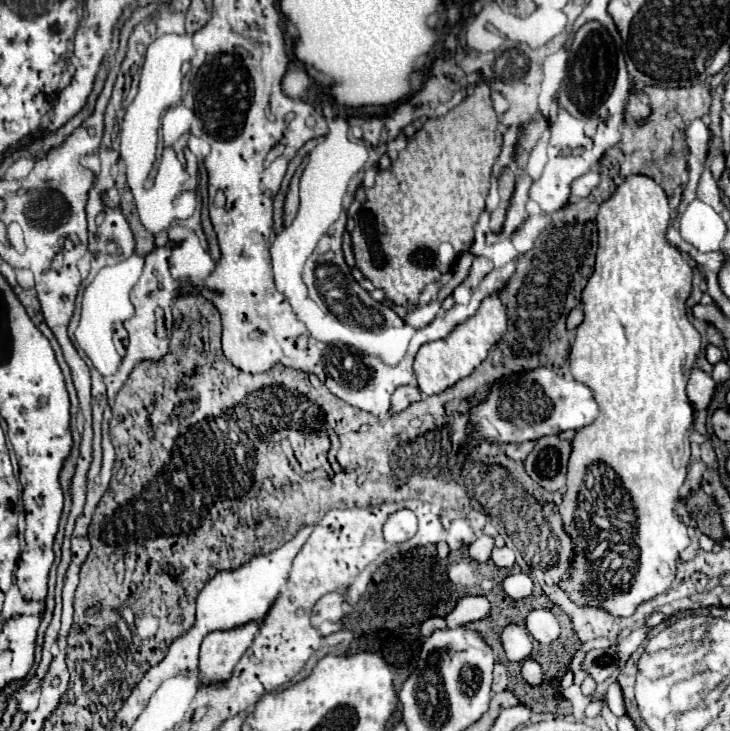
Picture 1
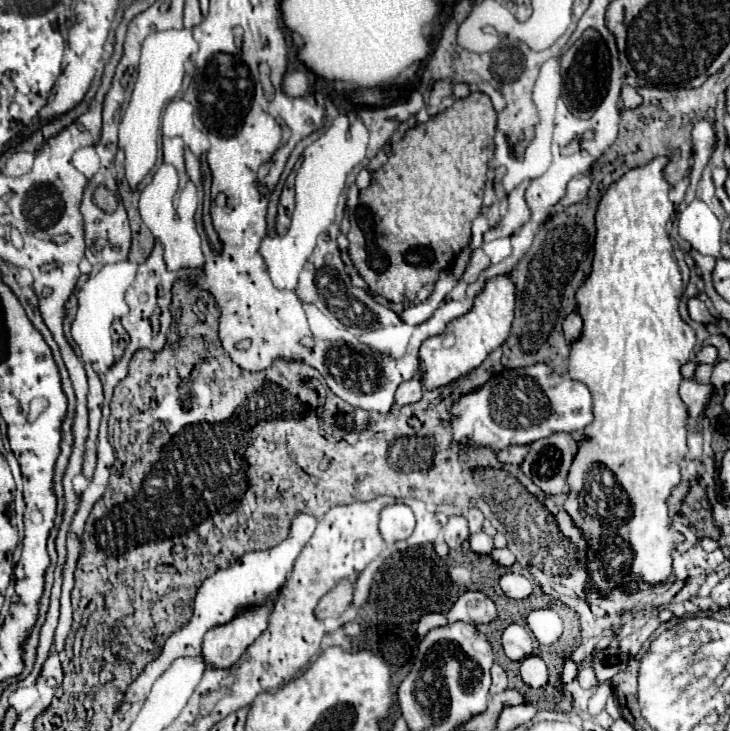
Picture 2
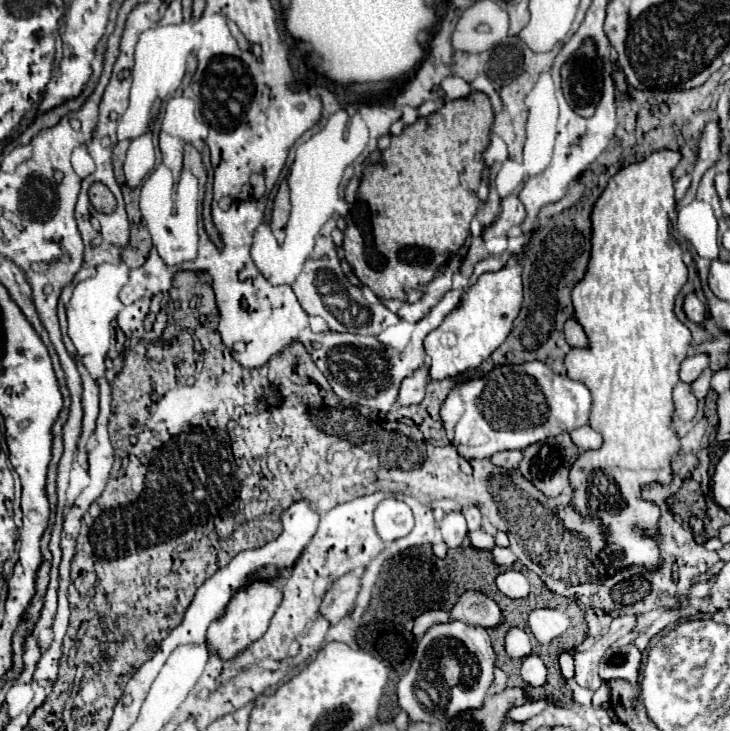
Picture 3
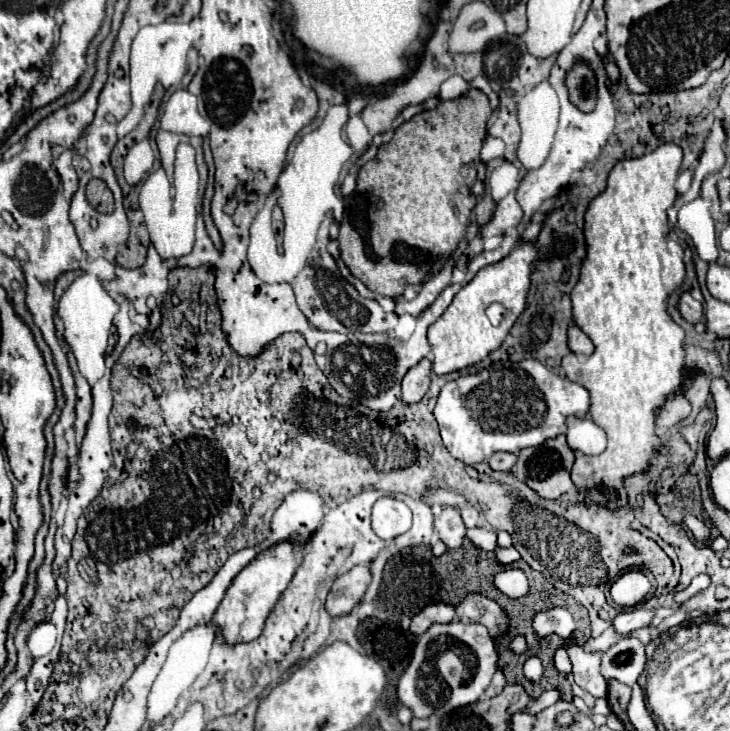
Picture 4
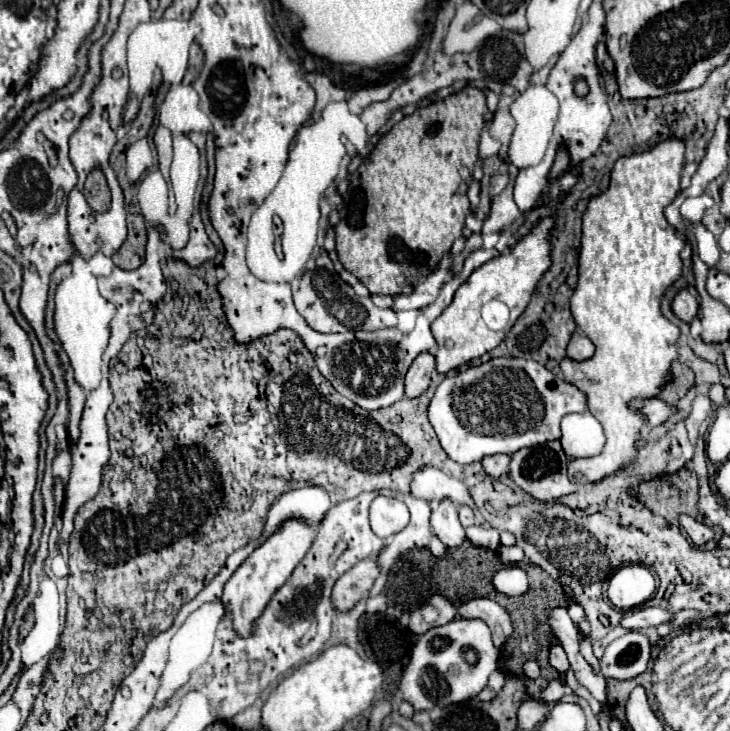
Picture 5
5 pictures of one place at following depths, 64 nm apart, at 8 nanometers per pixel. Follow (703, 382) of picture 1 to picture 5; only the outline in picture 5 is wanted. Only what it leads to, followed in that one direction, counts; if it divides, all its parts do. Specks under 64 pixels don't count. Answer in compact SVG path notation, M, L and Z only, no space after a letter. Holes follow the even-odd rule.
M654 398L654 400L634 400L632 402L632 408L634 410L640 410L642 414L648 416L648 424L654 428L654 426L660 426L664 424L672 414L676 414L678 410L672 408L670 404Z

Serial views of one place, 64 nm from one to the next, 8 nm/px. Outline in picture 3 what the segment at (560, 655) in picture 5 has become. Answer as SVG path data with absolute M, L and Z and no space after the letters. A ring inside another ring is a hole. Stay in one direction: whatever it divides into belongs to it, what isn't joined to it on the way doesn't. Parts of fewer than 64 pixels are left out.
M564 652L564 654L560 656L560 668L562 668L562 676L564 676L566 680L570 680L570 678L574 676L574 658L572 658L572 654Z

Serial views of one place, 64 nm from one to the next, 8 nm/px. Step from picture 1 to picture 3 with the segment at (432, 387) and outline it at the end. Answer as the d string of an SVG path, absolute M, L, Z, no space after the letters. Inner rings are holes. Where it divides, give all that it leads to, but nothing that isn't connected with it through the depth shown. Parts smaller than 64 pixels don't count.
M512 256L508 264L480 280L464 292L458 310L450 312L440 328L430 332L424 340L426 356L430 358L430 378L444 380L480 366L508 336L512 320L518 316L522 304L522 266L520 256Z

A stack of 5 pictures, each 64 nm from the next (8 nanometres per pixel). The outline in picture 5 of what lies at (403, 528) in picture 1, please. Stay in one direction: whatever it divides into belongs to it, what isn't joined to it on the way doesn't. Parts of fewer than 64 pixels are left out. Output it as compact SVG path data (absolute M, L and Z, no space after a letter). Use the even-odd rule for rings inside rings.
M378 496L370 506L370 524L376 536L388 538L398 534L408 526L410 512L406 504L398 498Z

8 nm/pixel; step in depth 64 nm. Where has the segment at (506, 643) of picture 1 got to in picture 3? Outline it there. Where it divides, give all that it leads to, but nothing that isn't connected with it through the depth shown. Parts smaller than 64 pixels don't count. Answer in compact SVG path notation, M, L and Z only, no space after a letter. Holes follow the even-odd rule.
M516 626L508 630L504 646L506 646L506 654L508 656L516 656L516 658L526 658L532 652L528 632L522 630L522 628L516 628Z

